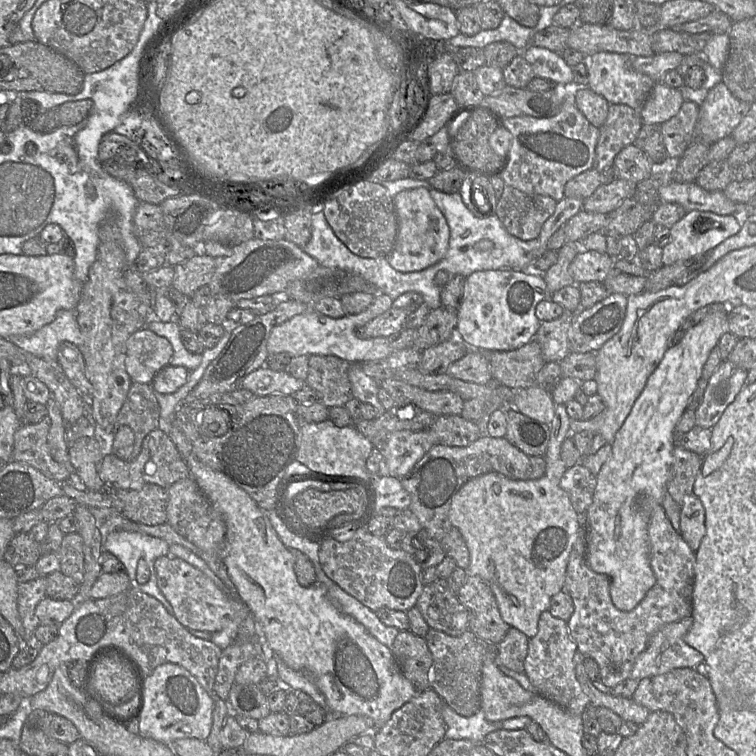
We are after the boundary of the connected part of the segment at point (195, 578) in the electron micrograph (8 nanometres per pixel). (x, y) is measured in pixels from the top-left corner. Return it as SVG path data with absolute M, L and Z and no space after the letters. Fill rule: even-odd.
M162 556L155 561L157 585L171 604L175 618L187 629L214 633L225 628L234 618L230 599L202 571L186 561Z

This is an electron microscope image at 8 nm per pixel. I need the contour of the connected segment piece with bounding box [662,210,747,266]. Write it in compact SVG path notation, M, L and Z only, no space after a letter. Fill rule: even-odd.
M691 210L670 228L670 242L662 248L663 266L696 255L710 253L716 246L727 238L737 234L744 224L746 215L719 215L710 211Z

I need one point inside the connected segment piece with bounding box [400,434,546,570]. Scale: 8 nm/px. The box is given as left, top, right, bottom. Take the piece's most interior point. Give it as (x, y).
(432, 483)

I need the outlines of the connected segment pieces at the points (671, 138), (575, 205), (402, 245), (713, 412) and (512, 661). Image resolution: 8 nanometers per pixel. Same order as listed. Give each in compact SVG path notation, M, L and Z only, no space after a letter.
M684 101L679 112L660 125L669 157L680 158L694 139L699 109L695 102Z
M564 197L557 202L556 209L551 217L544 223L540 235L539 246L532 253L532 262L539 258L547 251L547 243L549 238L563 225L565 225L572 217L583 209L583 201L578 198Z
M426 188L402 190L393 198L397 221L397 236L387 260L390 266L403 273L421 271L444 258L449 243L450 230L444 215Z
M728 360L722 361L708 380L704 398L696 409L695 424L712 429L721 418L727 406L747 383L748 371Z
M510 627L504 639L497 645L495 663L518 673L525 673L524 662L528 653L529 638Z

